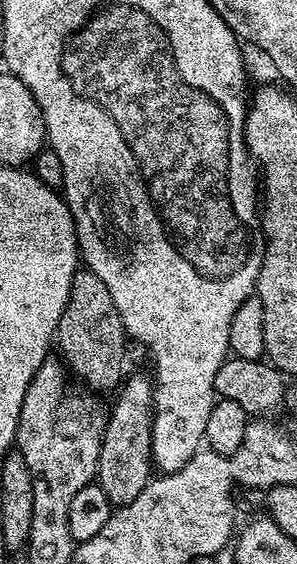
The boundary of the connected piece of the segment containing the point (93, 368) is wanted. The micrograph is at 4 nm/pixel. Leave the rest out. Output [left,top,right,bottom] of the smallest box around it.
[57,267,129,393]

